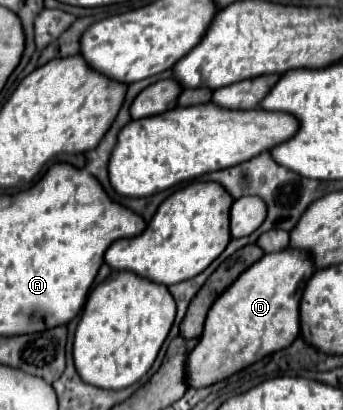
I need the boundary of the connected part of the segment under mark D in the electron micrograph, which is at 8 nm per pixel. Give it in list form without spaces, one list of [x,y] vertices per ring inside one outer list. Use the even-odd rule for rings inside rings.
[[[294,247],[268,253],[248,267],[208,311],[204,333],[188,357],[188,385],[212,385],[270,353],[290,347],[300,335],[302,291],[316,269],[314,257]]]

